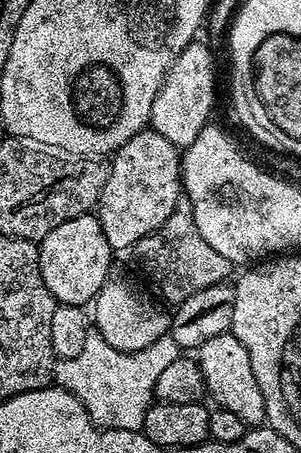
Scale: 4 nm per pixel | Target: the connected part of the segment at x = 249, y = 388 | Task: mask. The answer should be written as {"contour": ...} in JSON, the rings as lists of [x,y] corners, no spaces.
{"contour":[[[231,331],[222,335],[214,335],[207,343],[202,343],[198,351],[198,360],[204,388],[207,396],[212,397],[213,406],[234,411],[245,426],[260,427],[266,421],[266,403],[262,403],[262,391],[258,391],[258,379],[254,379],[254,367],[250,367],[250,355],[246,355],[246,347],[238,343]]]}

